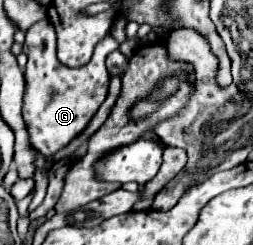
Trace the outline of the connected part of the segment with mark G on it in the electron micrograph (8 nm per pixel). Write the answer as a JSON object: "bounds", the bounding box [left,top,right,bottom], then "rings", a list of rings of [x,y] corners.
{"bounds":[23,19,119,155],"rings":[[[43,19],[29,27],[23,51],[29,57],[25,71],[25,99],[23,99],[23,119],[29,129],[31,145],[41,155],[53,155],[63,149],[71,139],[75,139],[97,113],[107,97],[109,71],[105,67],[105,57],[119,47],[113,35],[107,35],[95,47],[91,61],[83,67],[69,69],[59,63],[55,55],[55,27]]]}

